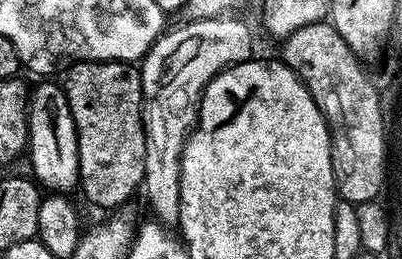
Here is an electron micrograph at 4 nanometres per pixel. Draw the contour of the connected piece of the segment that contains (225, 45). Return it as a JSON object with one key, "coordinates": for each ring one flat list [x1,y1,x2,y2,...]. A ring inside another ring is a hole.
{"coordinates":[[216,18,170,27,140,61,141,121,145,131,145,183,143,196,153,211,152,219,168,230,179,225,181,150,197,120,201,94,223,69,242,64,254,55,253,36,241,20]]}

